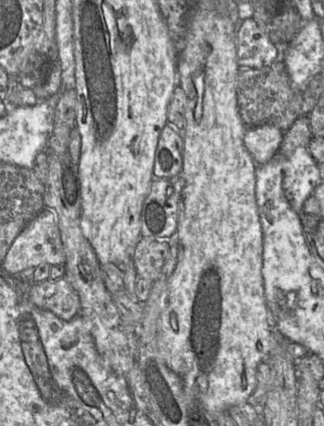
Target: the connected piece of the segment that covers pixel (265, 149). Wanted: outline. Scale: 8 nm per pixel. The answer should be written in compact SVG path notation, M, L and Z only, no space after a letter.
M270 124L247 128L244 146L257 166L267 163L276 155L285 133Z

